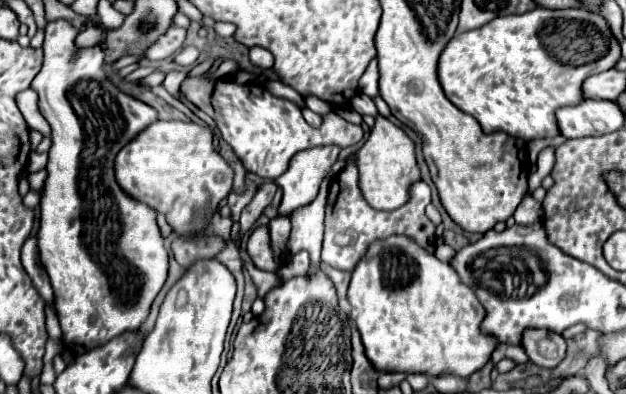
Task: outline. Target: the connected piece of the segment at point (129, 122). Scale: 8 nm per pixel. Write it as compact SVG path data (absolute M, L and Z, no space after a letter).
M56 20L56 22L48 22L46 26L46 38L44 38L44 66L38 72L38 76L32 82L32 88L38 92L40 96L40 112L44 114L44 118L48 120L48 124L52 126L52 148L48 152L48 178L44 182L44 194L40 200L40 260L42 266L46 268L52 288L54 288L54 296L56 296L56 314L62 326L62 340L64 346L68 346L70 352L84 354L96 346L104 346L108 340L124 334L124 332L138 332L140 326L144 324L144 320L150 314L150 306L154 302L154 298L158 296L158 292L162 290L166 278L168 278L168 252L164 248L164 240L160 236L160 228L156 224L156 212L150 206L144 206L142 202L136 202L132 196L124 194L124 190L120 190L120 184L116 182L114 176L114 160L116 154L120 152L122 146L126 146L132 138L136 138L142 130L146 130L150 124L156 122L156 110L124 92L120 92L104 74L104 52L102 48L78 48L74 44L78 30L68 24L66 20Z

